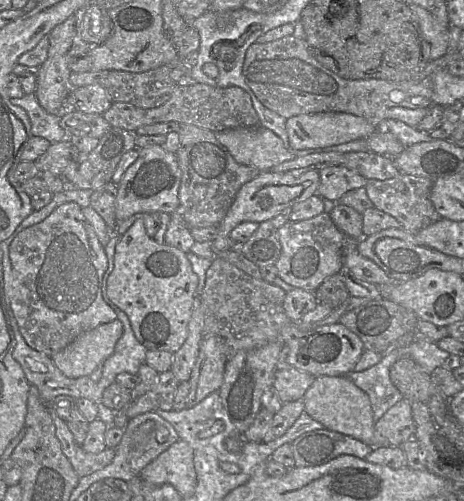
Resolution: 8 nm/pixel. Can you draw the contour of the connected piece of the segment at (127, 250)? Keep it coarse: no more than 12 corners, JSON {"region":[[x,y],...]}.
{"region":[[137,219],[115,247],[109,300],[147,350],[187,337],[186,253]]}

